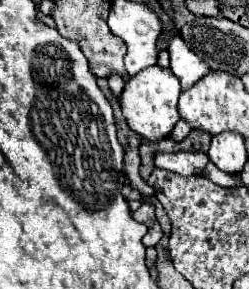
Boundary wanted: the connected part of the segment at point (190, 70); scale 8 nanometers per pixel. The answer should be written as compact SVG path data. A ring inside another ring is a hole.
M175 29L169 31L167 51L171 55L171 69L181 81L181 89L187 89L193 81L209 73L209 67L193 51L187 49L187 45L183 43L183 39L177 35Z

